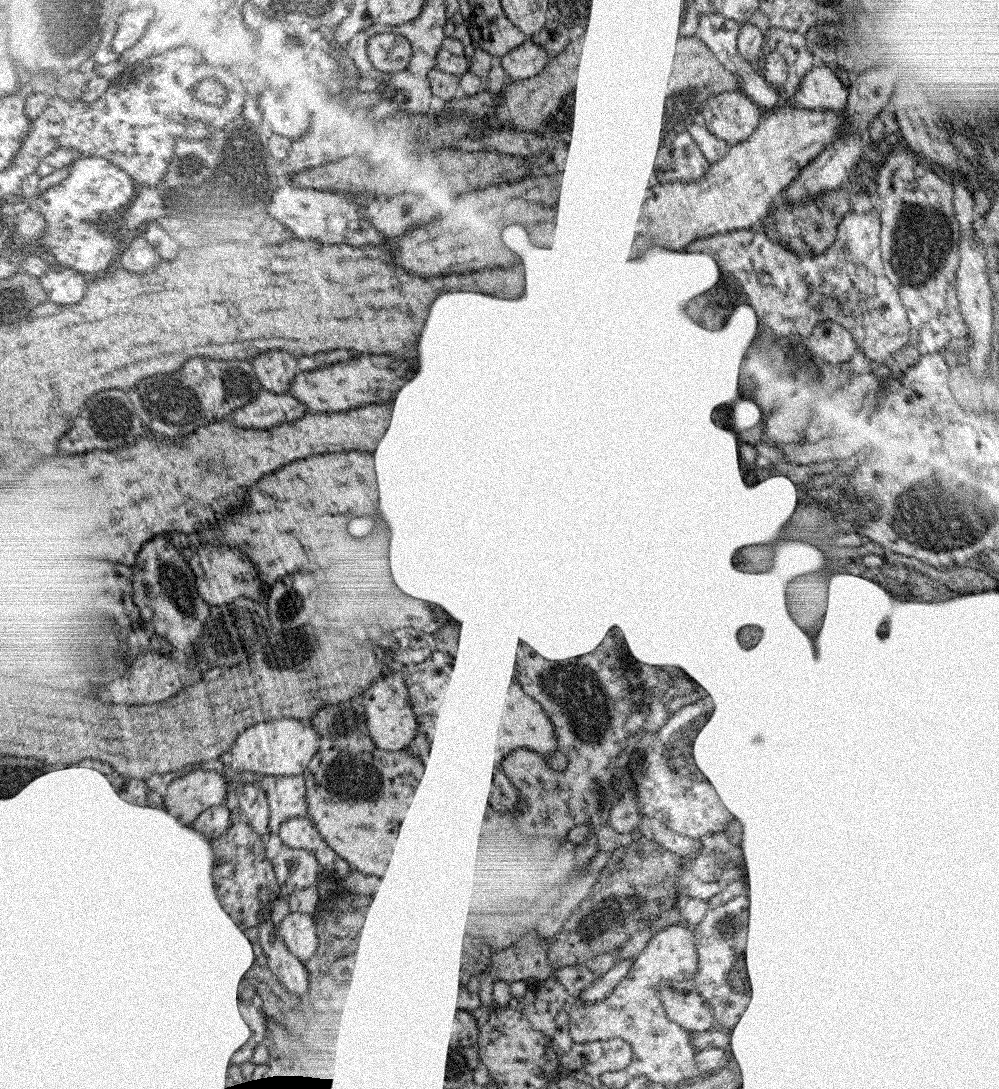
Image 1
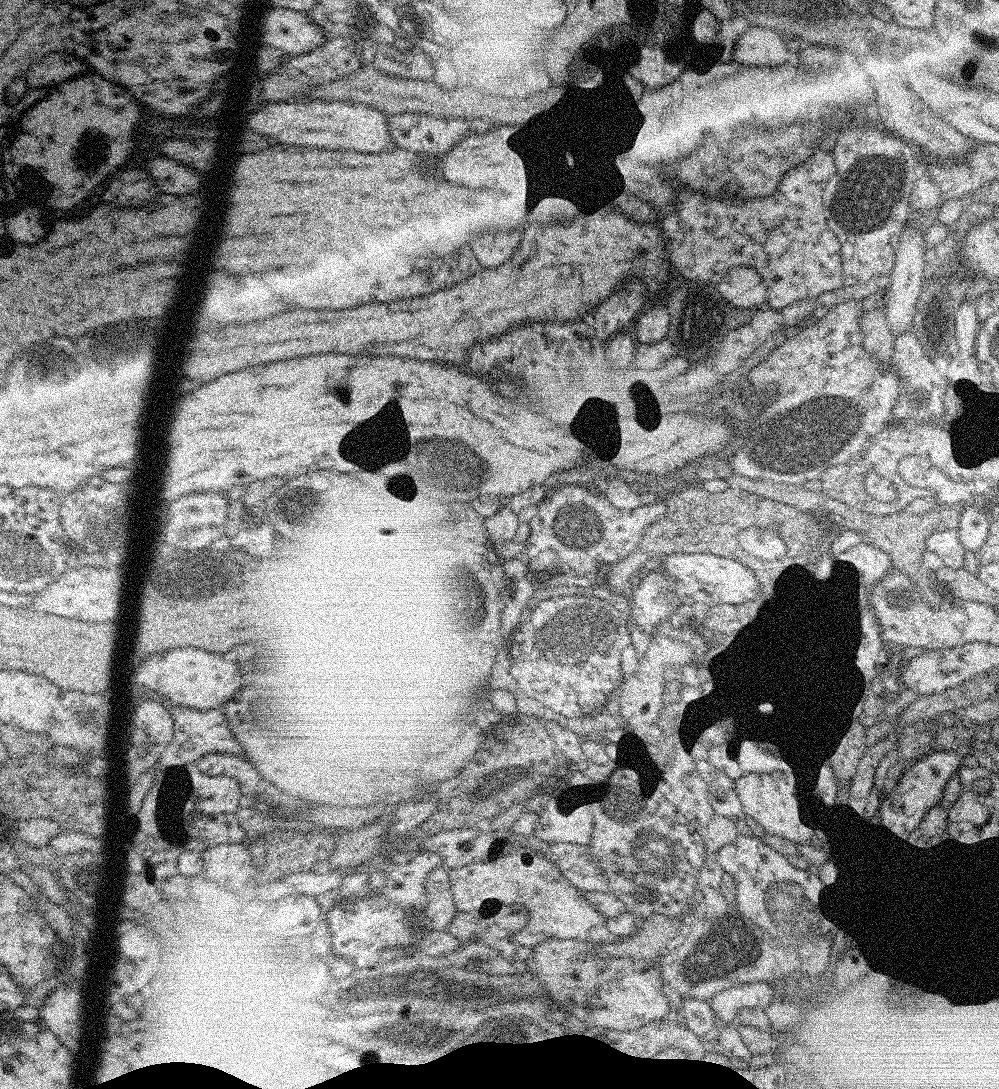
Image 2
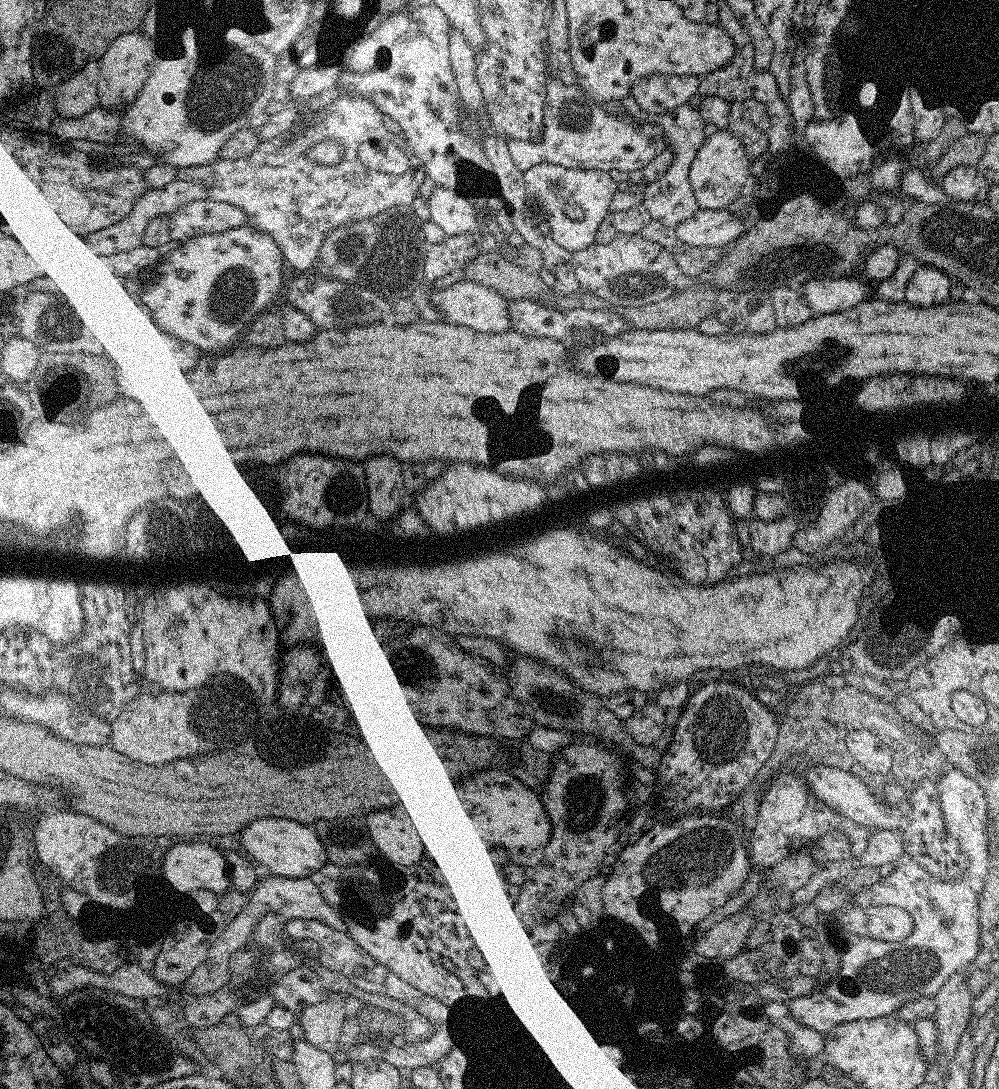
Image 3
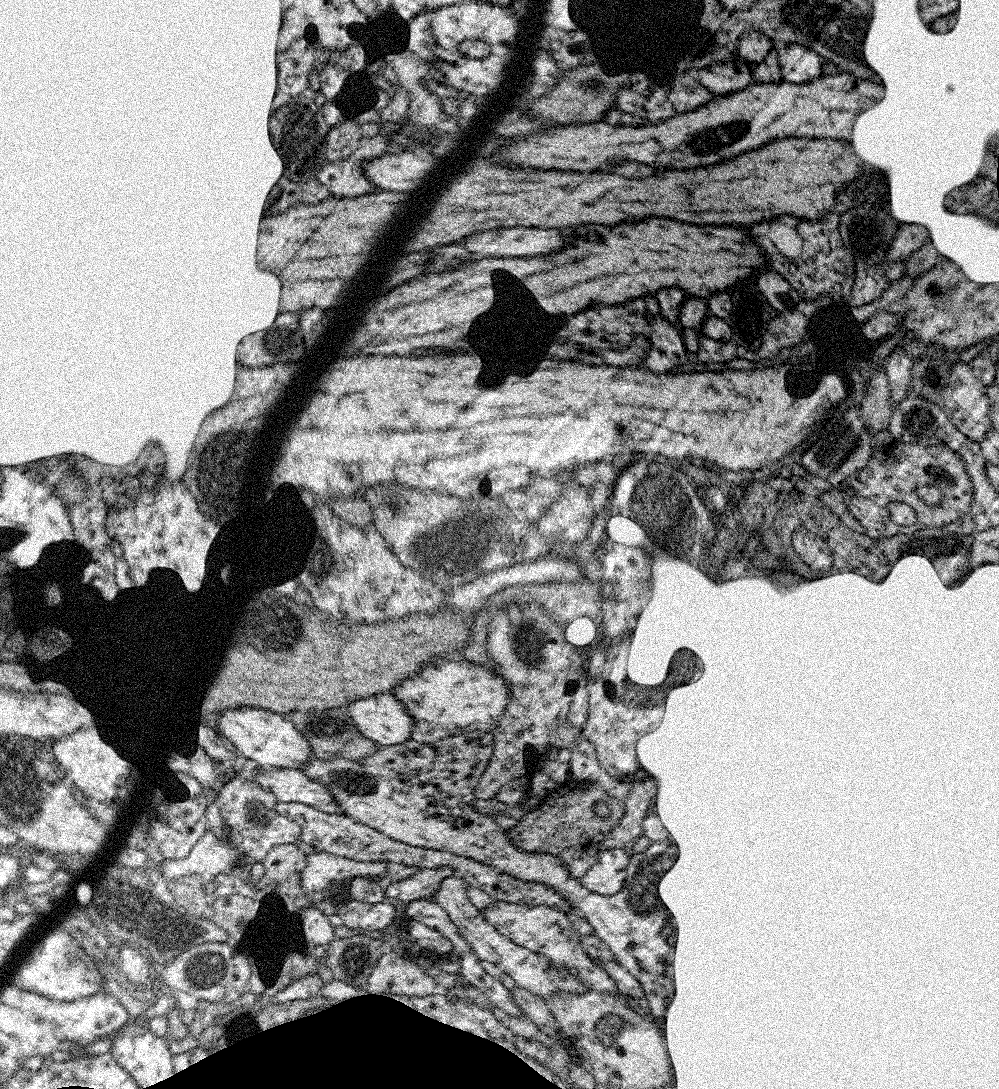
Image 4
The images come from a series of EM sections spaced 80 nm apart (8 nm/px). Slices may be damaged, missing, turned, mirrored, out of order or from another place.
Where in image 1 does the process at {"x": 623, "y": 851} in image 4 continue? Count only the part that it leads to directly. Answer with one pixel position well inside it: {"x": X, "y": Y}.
{"x": 633, "y": 1012}

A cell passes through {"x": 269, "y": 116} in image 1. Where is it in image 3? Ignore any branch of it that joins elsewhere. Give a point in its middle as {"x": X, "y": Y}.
{"x": 451, "y": 211}

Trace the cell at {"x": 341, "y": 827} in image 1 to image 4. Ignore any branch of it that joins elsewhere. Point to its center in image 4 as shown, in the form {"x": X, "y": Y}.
{"x": 408, "y": 791}

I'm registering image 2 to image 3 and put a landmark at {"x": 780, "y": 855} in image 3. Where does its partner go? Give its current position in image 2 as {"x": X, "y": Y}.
{"x": 665, "y": 628}

